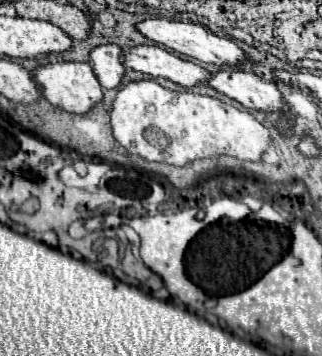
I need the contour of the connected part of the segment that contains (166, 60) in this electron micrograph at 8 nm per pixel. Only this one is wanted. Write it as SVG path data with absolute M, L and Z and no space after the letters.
M145 44L135 48L121 48L121 62L125 68L143 72L147 76L163 76L181 86L195 86L209 78L209 72L201 66L181 60L173 52L157 46Z

